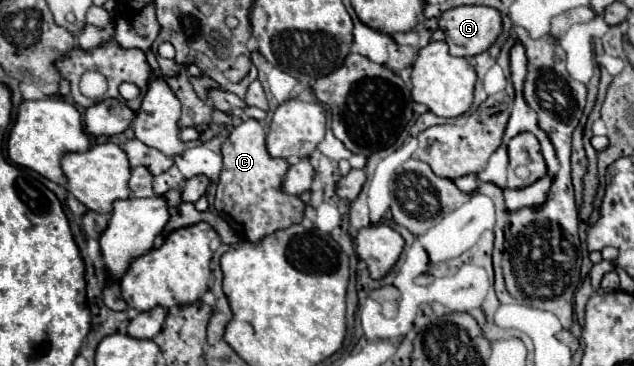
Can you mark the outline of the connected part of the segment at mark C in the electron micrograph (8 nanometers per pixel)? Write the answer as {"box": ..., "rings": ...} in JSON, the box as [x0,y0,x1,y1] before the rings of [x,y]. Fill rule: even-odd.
{"box":[215,118,305,242],"rings":[[[249,118],[231,128],[229,138],[221,146],[221,156],[223,170],[217,184],[215,208],[219,214],[229,214],[235,222],[243,224],[247,240],[257,242],[275,230],[299,224],[303,220],[305,204],[297,196],[281,192],[281,180],[289,164],[283,158],[269,156],[265,148],[265,128],[257,120]]]}

